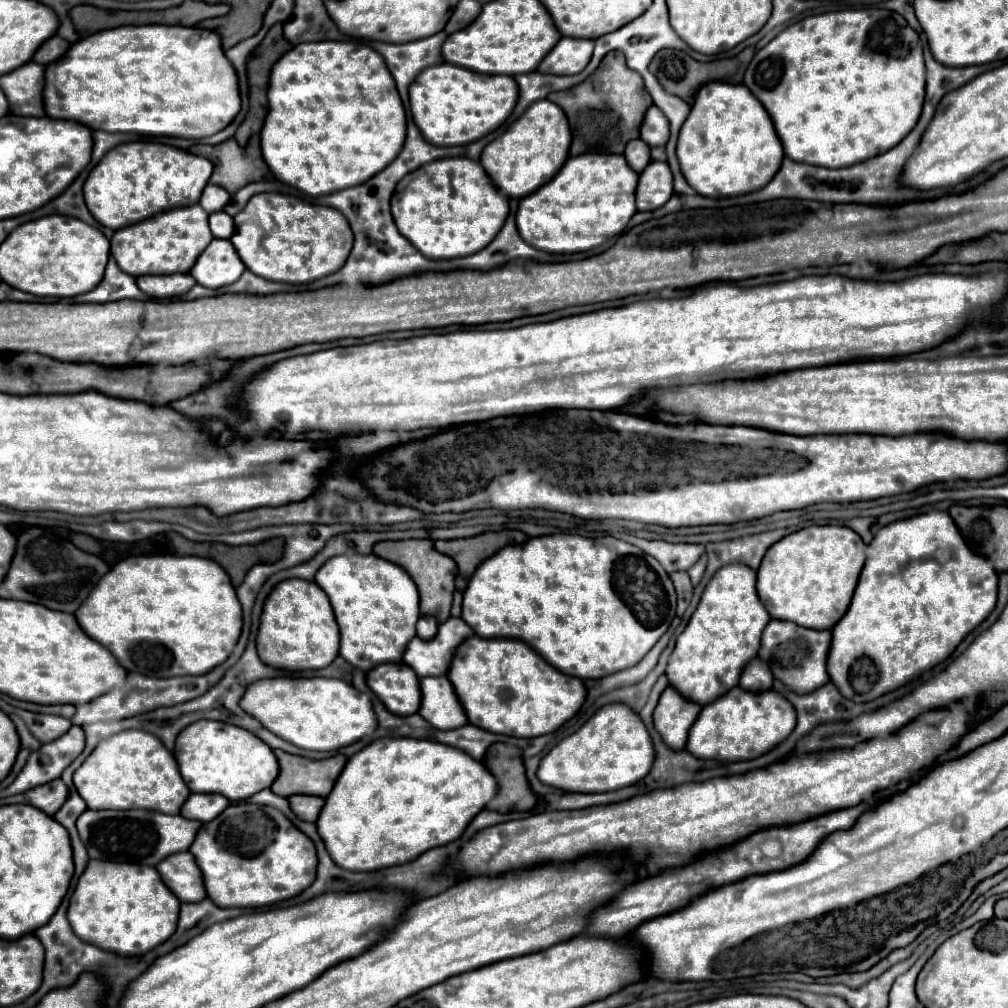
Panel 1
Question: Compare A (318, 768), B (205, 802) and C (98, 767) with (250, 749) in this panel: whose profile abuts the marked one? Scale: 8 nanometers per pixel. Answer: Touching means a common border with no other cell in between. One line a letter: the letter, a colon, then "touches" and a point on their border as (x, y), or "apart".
A: touches (278, 767)
B: touches (213, 793)
C: touches (180, 773)

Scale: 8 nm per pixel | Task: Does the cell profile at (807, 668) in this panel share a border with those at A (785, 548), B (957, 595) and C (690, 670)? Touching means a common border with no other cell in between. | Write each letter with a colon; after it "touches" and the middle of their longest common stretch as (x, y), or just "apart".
A: touches (800, 624)
B: touches (827, 655)
C: touches (760, 638)

